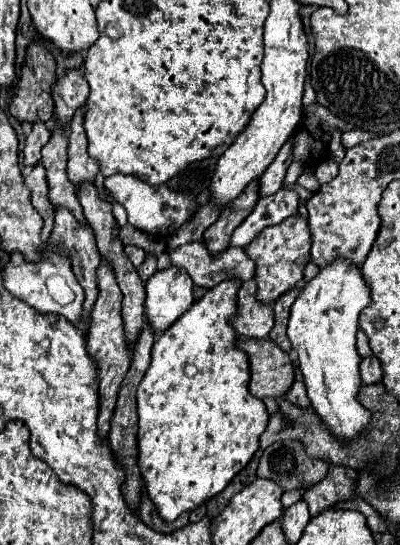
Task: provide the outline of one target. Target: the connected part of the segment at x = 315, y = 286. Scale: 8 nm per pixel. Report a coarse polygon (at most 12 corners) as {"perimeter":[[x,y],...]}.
{"perimeter":[[334,261],[290,311],[308,399],[340,441],[372,413],[362,383],[380,361],[356,349],[370,291],[360,269]]}

